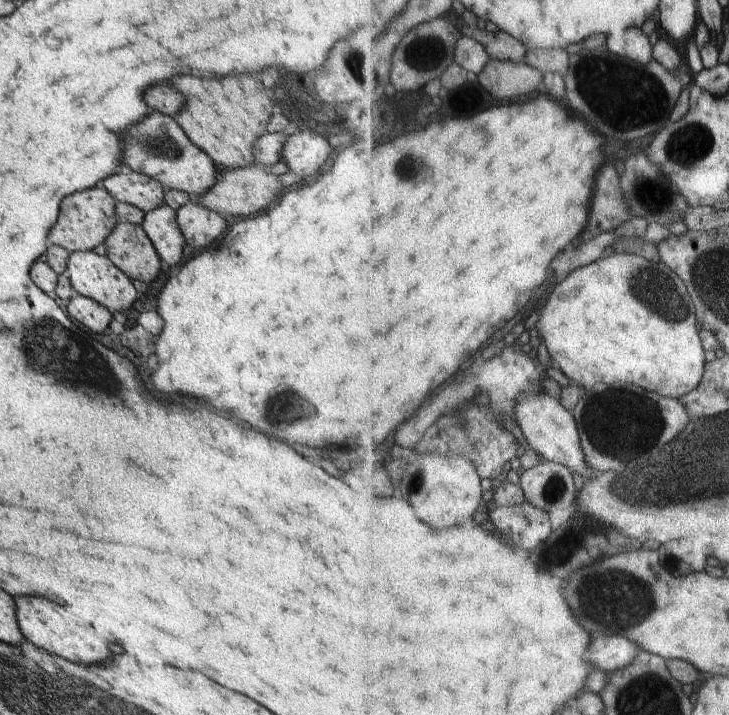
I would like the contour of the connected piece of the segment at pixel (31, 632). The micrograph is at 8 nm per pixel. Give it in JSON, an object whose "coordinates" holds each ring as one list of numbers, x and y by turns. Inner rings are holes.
{"coordinates":[[15,596,13,599,15,617,23,638,38,648,78,664,100,664,110,656,108,642,100,638,96,630,76,624,60,604,54,604,52,600,44,600,40,596],[60,612,62,612,62,628,60,628]]}

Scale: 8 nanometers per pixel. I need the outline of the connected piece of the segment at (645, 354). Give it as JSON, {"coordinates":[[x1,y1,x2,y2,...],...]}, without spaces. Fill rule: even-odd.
{"coordinates":[[615,252,613,255,600,259,594,264,576,269,566,281,560,282,552,294,552,304,542,311,538,321,537,329,543,341,543,348,549,350,558,366,574,381,583,386,586,390,594,389,596,386,606,386,611,383,634,383,644,389,648,389,667,397,680,398,694,389,697,389,705,379,705,374,709,366,704,340,700,330,702,328,699,320,697,304,695,303,693,292,690,290,688,282,680,276,667,262,663,260,648,260,648,257,640,253]]}

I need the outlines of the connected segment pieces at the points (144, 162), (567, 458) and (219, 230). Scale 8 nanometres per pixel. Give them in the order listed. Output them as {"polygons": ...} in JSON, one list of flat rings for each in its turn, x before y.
{"polygons":[[[148,112,141,122,134,123,128,130,118,134,125,144,122,166,128,165,137,173,144,173,157,180,164,188,184,191,187,195,200,196,217,181,219,175,215,162,199,149,188,137,175,118,159,112]],[[545,392,526,394,524,398,520,398,520,404,518,404,515,412,515,419,524,430,524,435,530,446,541,455,542,459,564,463,567,467,580,472,586,479,596,474,586,456,581,428,575,411,568,410,560,402,560,399,558,400,558,398,554,398,554,396,550,396]],[[188,201,177,210,177,223,192,248,210,248,230,226,230,220,200,203]]]}

